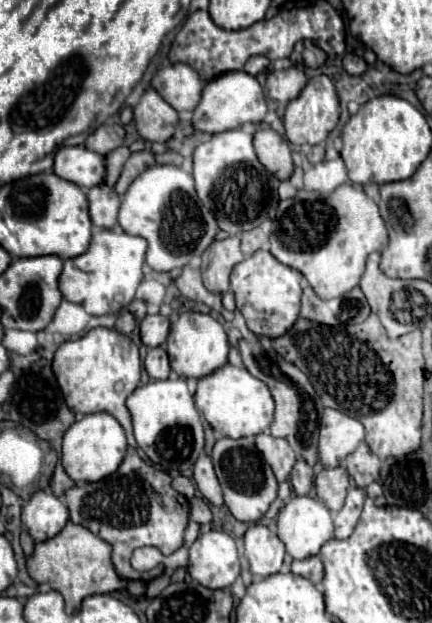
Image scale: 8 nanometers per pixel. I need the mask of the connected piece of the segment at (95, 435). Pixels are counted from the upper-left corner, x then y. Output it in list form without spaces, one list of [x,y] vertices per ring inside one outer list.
[[[91,413],[83,415],[81,421],[75,421],[63,435],[61,463],[65,473],[73,481],[99,481],[109,473],[117,471],[117,465],[123,461],[127,449],[125,433],[115,417],[109,413]]]

